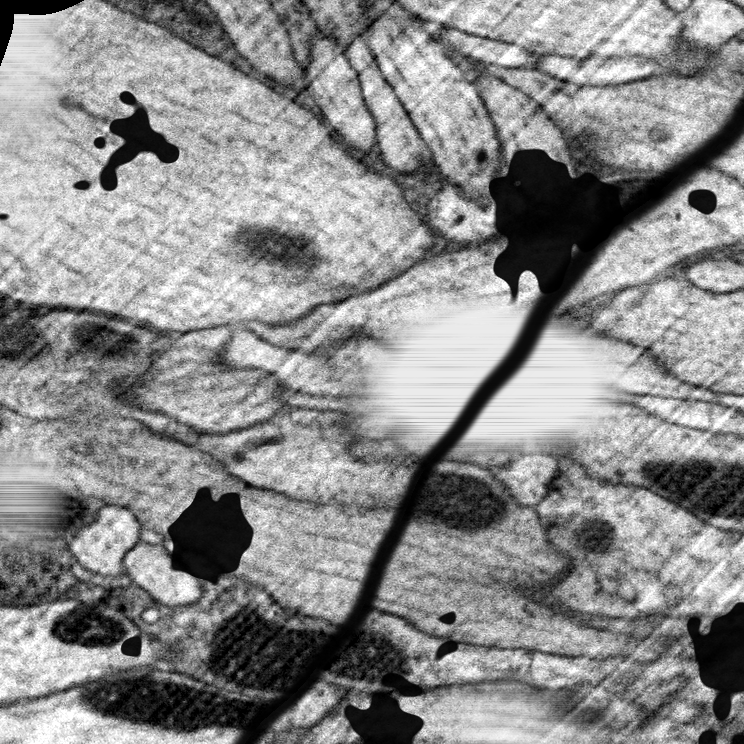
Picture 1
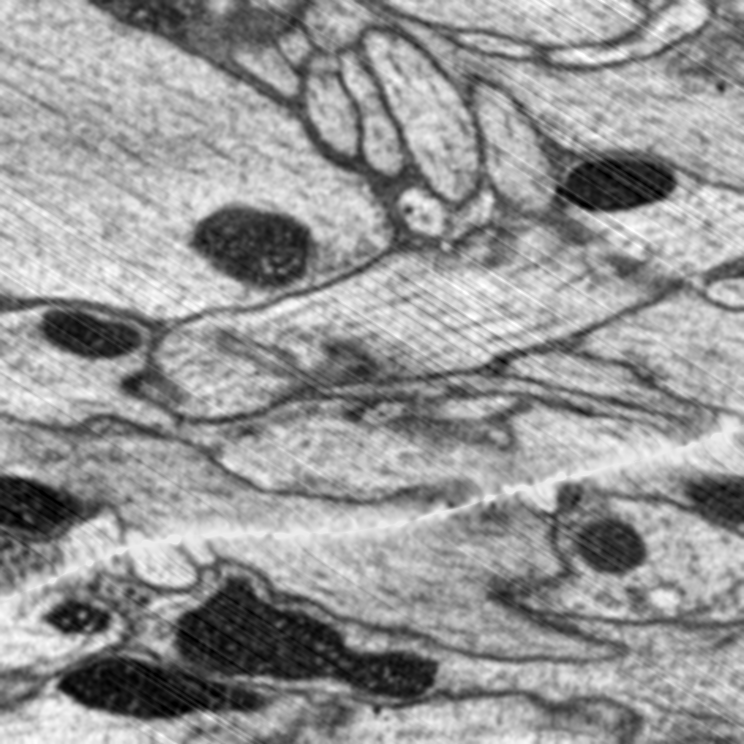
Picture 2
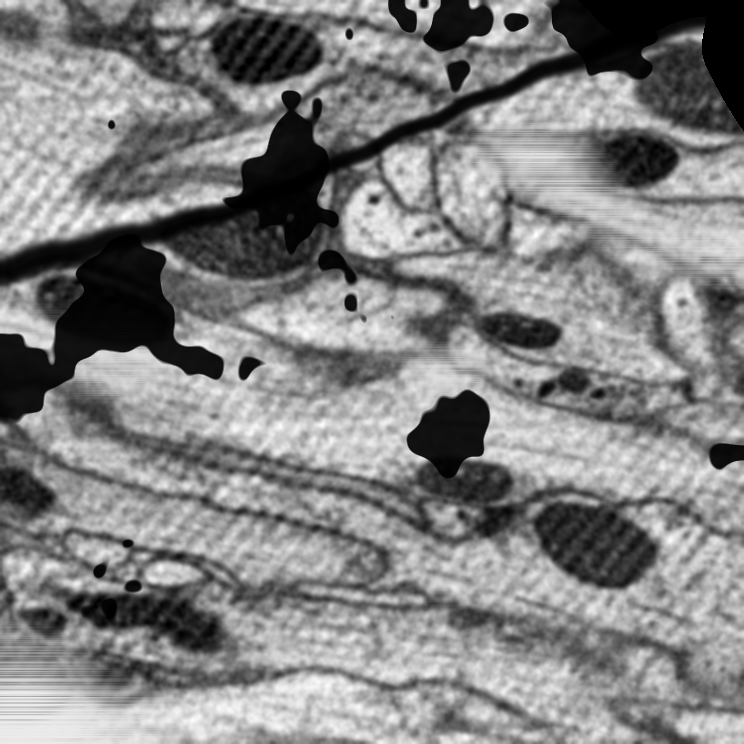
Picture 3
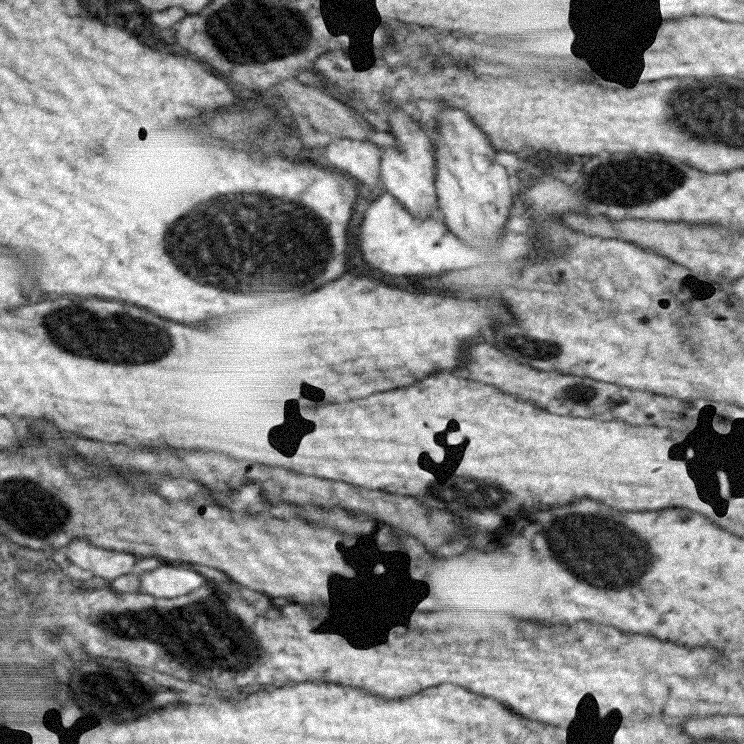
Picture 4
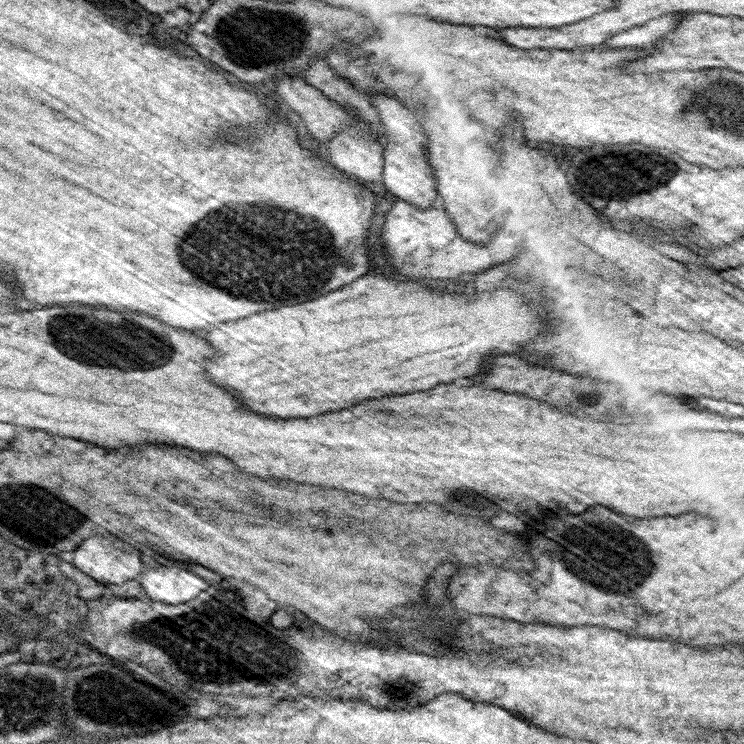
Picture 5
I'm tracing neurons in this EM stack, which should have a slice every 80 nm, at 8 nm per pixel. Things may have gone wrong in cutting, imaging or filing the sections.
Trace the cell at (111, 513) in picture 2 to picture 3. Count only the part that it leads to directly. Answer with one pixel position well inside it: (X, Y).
(100, 553)

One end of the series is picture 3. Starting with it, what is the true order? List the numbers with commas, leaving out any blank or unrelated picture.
3, 4, 5, 2, 1

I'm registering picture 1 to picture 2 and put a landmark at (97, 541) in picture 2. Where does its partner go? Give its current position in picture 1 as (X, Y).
(115, 545)

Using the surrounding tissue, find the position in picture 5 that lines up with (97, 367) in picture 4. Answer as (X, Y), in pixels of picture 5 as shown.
(103, 374)

